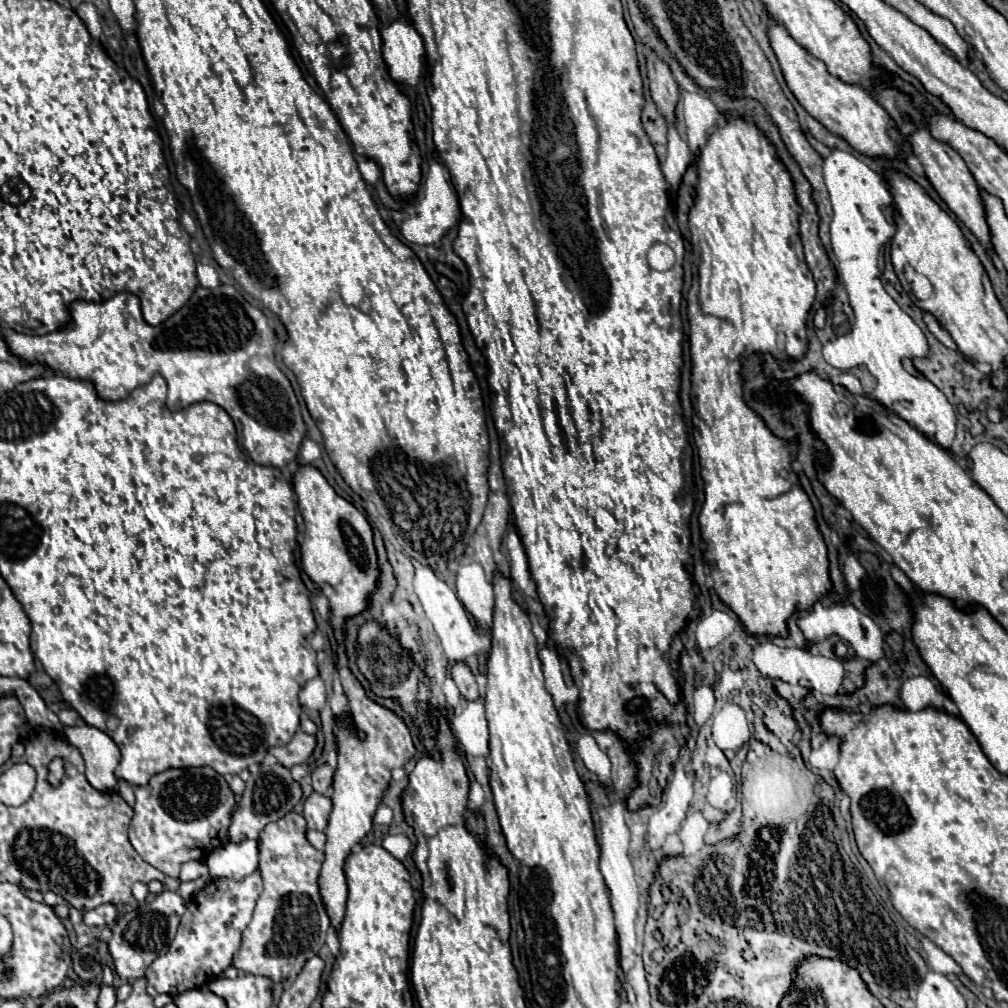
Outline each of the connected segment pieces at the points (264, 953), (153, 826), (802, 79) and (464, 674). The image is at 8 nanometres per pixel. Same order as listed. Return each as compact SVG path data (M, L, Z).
M290 812L260 832L258 858L264 890L258 898L252 922L242 932L242 948L236 954L234 966L246 974L268 976L278 984L280 980L292 980L302 970L308 954L312 954L314 932L316 936L326 936L330 926L318 888L324 854L306 840L304 816Z
M172 768L152 776L146 786L136 788L136 806L128 838L148 864L166 876L178 878L184 862L206 860L212 850L228 842L234 806L234 792L224 776L212 768Z
M770 20L766 34L770 38L770 46L778 58L778 64L782 68L788 88L792 90L792 94L796 96L796 100L804 106L808 114L812 114L832 134L842 136L854 150L866 156L894 158L900 154L896 142L886 134L888 128L894 128L894 122L890 120L886 110L862 86L848 84L832 76L826 70L826 64L814 58L804 46L800 46L780 22Z
M454 662L452 664L452 678L456 680L462 696L466 700L476 700L480 694L478 694L478 684L474 680L474 674L472 670L468 668L468 664L464 662Z

